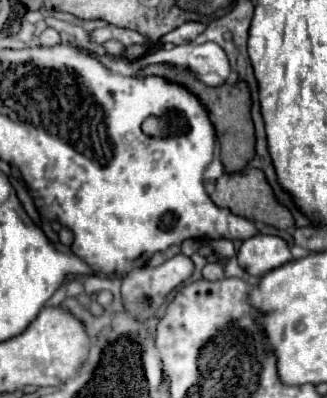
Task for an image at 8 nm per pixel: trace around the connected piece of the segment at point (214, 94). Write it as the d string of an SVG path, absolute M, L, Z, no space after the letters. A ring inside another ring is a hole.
M149 66L145 70L139 72L139 78L145 76L161 76L169 82L175 82L179 86L185 86L191 94L195 94L199 98L199 102L203 104L203 108L209 112L211 124L215 126L215 136L219 140L219 158L223 164L225 172L239 172L245 168L245 164L253 158L255 154L255 138L253 138L253 122L249 118L249 108L251 108L251 96L249 96L249 88L245 82L237 82L237 84L223 84L217 88L207 88L203 82L199 82L191 72L177 72L173 66Z

